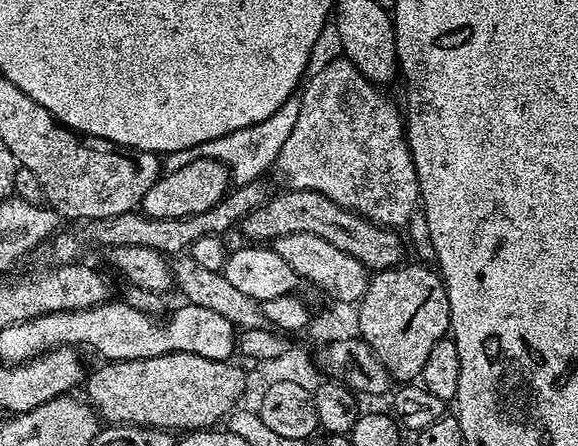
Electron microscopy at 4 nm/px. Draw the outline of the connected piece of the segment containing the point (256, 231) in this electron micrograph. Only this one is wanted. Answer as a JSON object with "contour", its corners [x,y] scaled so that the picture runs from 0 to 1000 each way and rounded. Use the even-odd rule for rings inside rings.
{"contour":[[[540,426],[491,428],[479,439],[471,437],[419,491],[413,513],[427,531],[422,536],[434,543],[474,543],[486,527],[535,520],[567,538],[569,547],[580,547],[590,563],[618,576],[640,608],[670,605],[696,590],[689,518],[651,504],[628,482],[581,457],[559,433]]]}

